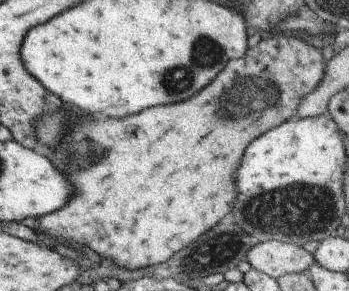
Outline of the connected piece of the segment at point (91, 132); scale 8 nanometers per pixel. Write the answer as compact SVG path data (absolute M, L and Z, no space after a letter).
M275 32L273 37L261 39L255 47L247 49L247 53L241 59L229 61L225 65L225 69L221 73L215 75L215 79L201 89L197 95L181 101L181 103L171 103L171 105L161 105L161 107L149 107L137 115L125 117L125 119L93 119L89 115L71 111L71 109L63 109L63 113L72 119L72 125L68 128L68 133L62 136L55 150L46 152L46 156L53 161L53 165L64 173L64 176L71 182L75 181L75 189L79 189L79 193L75 193L75 199L68 201L61 209L51 212L43 217L35 218L37 227L33 228L35 232L43 232L49 237L60 237L61 239L75 239L77 243L87 245L91 251L95 251L102 258L111 257L113 262L125 267L125 269L137 269L152 265L154 263L162 263L169 259L174 253L177 253L186 245L193 244L198 237L205 233L208 229L215 227L223 218L230 215L230 211L234 208L234 201L238 194L236 188L236 171L243 155L243 149L247 147L249 141L253 141L255 137L259 137L261 133L265 133L267 129L281 125L291 119L299 105L300 100L311 93L322 80L326 71L328 53L319 53L319 49L307 45L301 37L295 35L287 35L287 33Z

